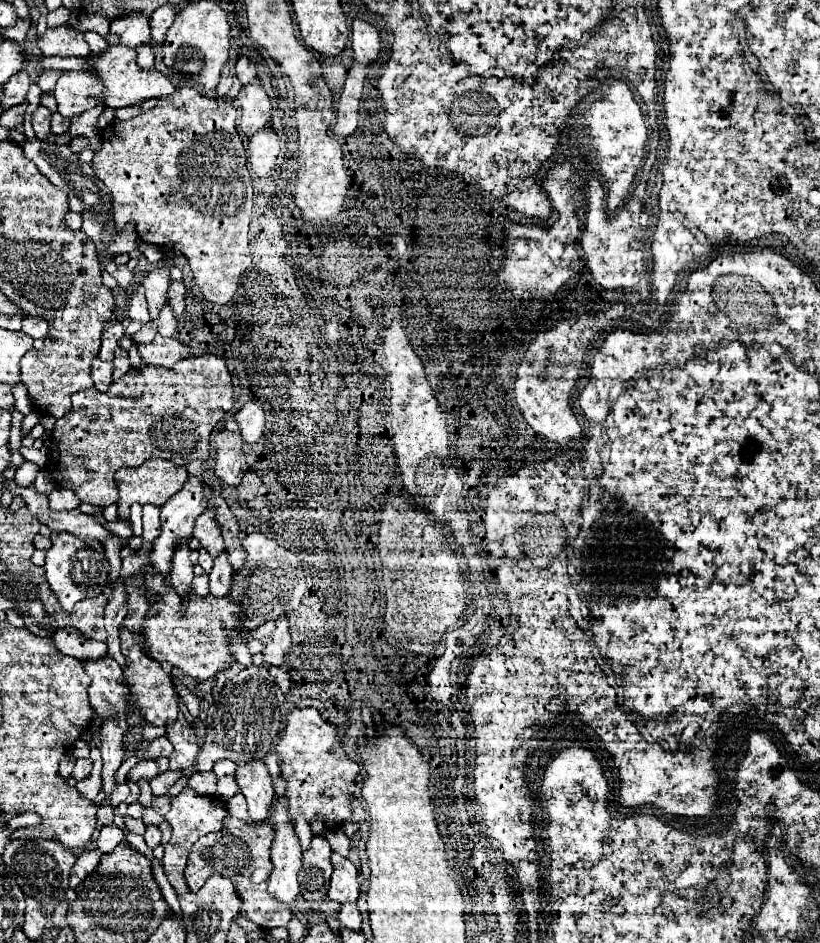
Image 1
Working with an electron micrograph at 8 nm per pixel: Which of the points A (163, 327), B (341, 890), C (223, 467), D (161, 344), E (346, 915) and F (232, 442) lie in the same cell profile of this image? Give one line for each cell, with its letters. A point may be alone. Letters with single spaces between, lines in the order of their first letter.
A
B
C F
D
E

